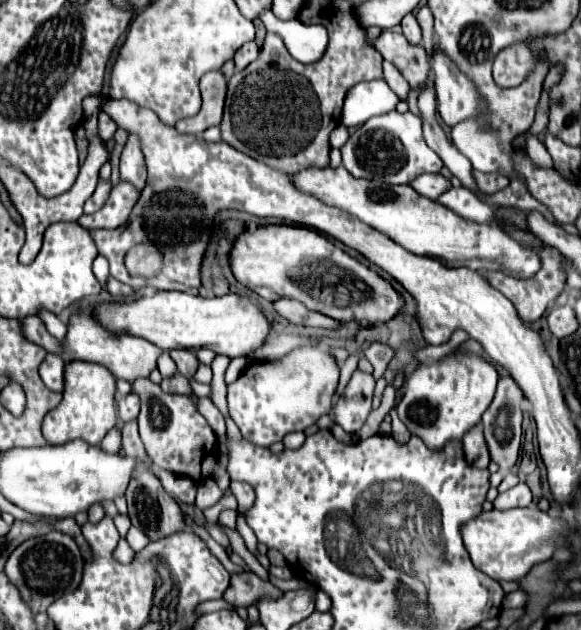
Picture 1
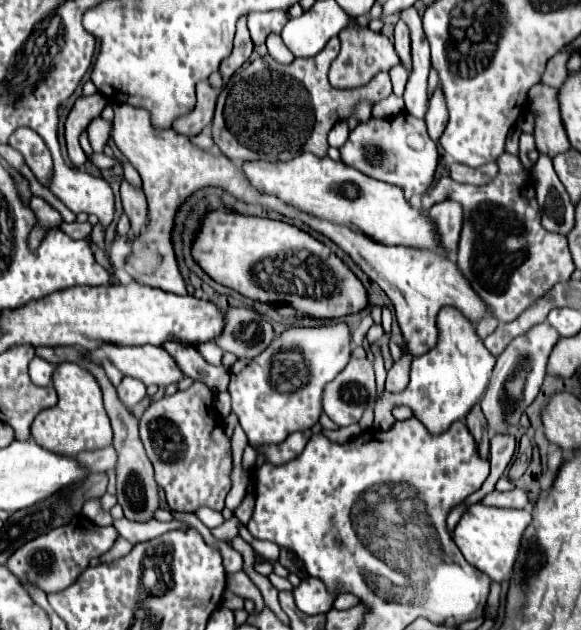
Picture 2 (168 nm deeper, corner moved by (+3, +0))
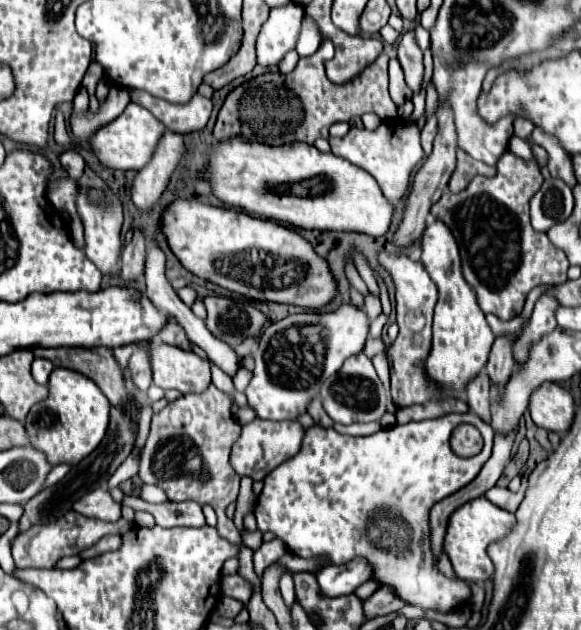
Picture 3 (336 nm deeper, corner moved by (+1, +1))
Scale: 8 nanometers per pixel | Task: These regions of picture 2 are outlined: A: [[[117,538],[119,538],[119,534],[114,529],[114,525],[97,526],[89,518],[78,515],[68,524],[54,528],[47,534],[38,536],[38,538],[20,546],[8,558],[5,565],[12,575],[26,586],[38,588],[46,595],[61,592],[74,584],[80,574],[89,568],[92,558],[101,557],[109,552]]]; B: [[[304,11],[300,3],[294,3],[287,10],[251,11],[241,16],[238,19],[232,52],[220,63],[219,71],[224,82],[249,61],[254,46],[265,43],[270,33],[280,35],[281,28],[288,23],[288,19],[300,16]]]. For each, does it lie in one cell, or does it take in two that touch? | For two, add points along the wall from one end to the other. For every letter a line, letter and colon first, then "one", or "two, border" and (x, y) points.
A: one
B: two, border (245, 15), (246, 27), (255, 45)

